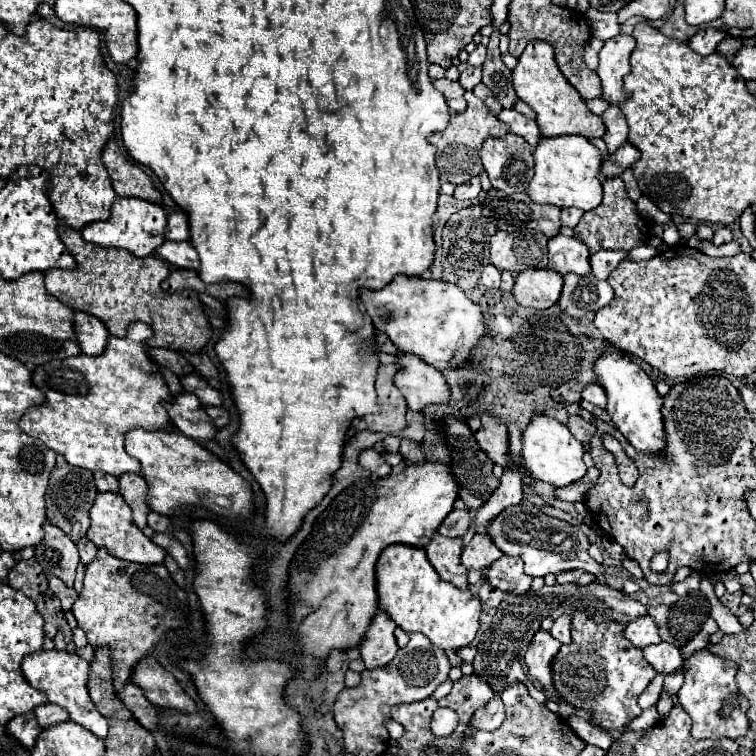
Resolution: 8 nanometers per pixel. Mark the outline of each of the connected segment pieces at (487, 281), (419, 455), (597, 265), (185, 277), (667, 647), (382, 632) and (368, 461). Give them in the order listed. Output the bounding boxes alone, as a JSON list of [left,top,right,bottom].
[[481,264,501,288],[399,440,425,462],[589,250,629,280],[161,270,205,292],[643,642,683,674],[359,612,397,670],[359,450,391,478]]

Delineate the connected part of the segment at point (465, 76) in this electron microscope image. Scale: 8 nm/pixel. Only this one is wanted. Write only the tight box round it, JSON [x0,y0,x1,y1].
[459,66,481,90]

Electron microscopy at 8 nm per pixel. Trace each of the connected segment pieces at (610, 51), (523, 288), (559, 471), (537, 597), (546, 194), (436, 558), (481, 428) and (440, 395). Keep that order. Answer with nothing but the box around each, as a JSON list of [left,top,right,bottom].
[[597,36,635,106],[513,268,563,310],[521,416,587,488],[473,582,647,692],[527,138,603,212],[425,532,467,588],[469,414,513,468],[395,354,451,412]]

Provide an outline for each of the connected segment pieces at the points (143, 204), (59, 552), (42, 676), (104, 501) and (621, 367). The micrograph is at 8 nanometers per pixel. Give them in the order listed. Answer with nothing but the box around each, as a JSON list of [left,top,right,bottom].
[[81,198,167,258],[35,522,79,588],[21,650,107,738],[87,492,165,564],[595,354,665,454]]

